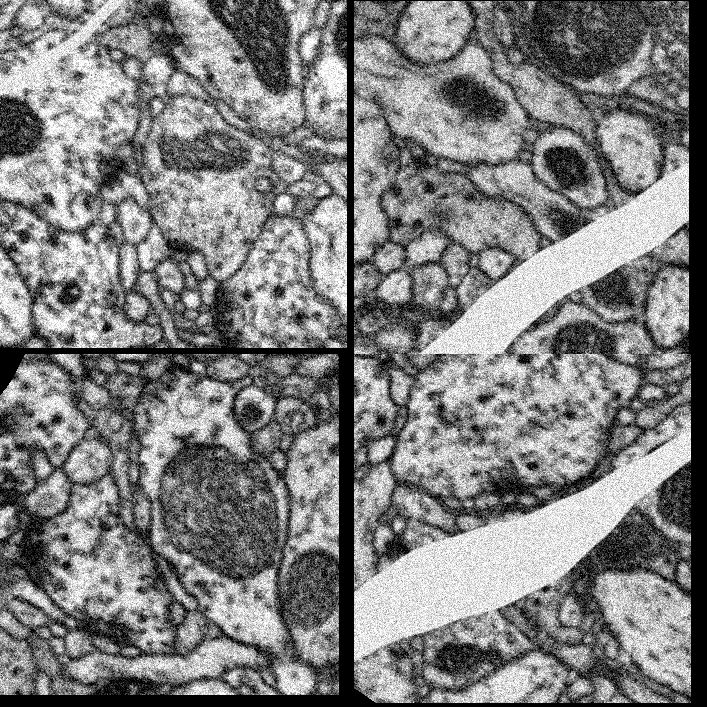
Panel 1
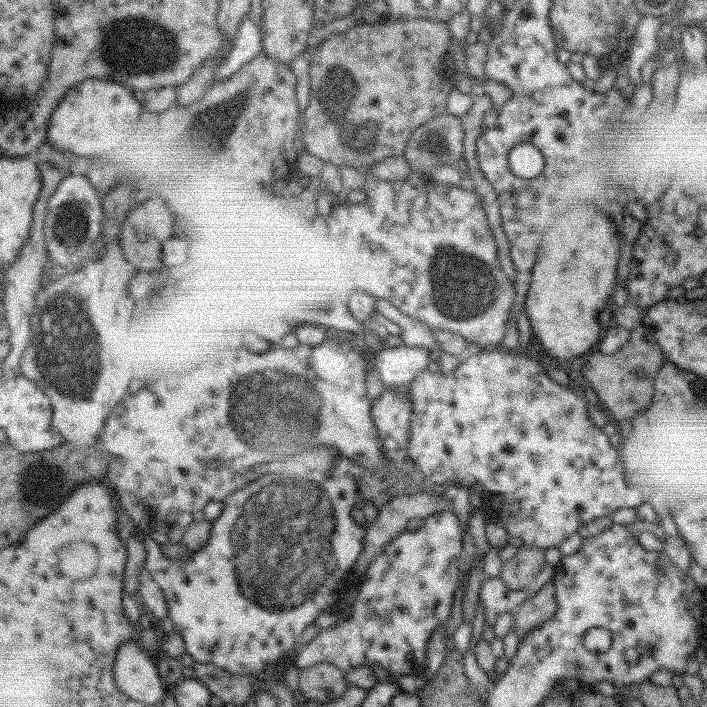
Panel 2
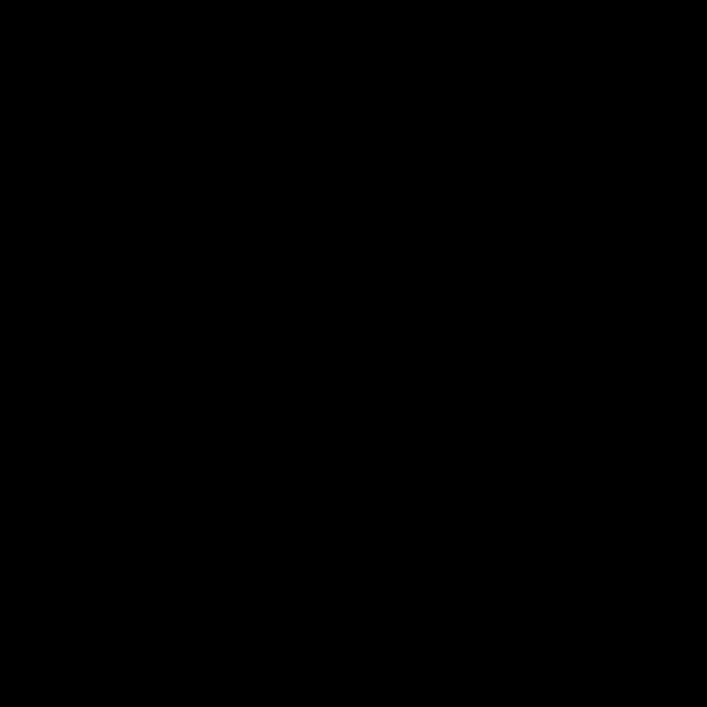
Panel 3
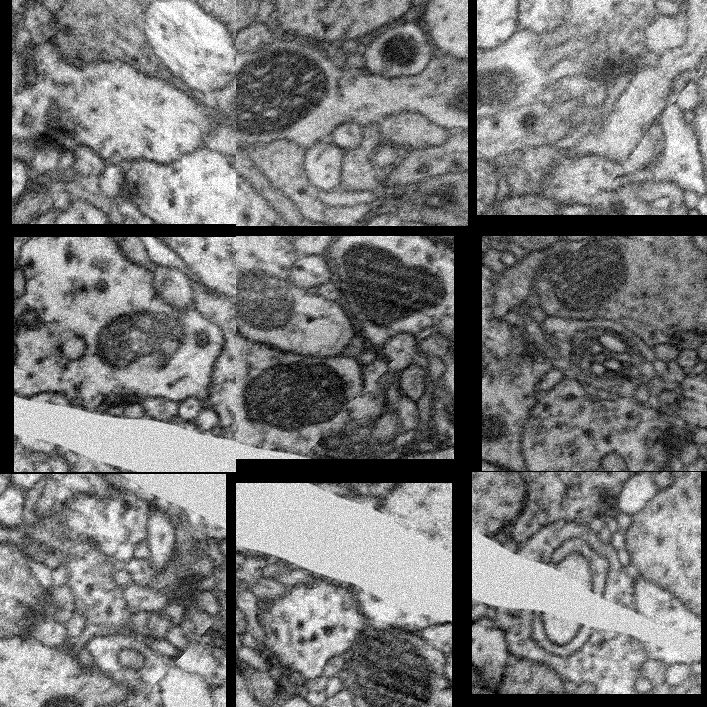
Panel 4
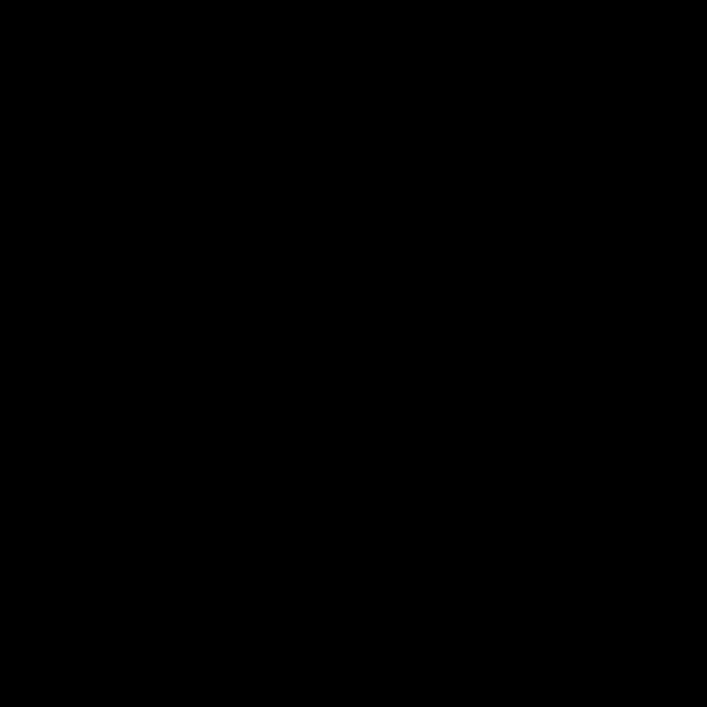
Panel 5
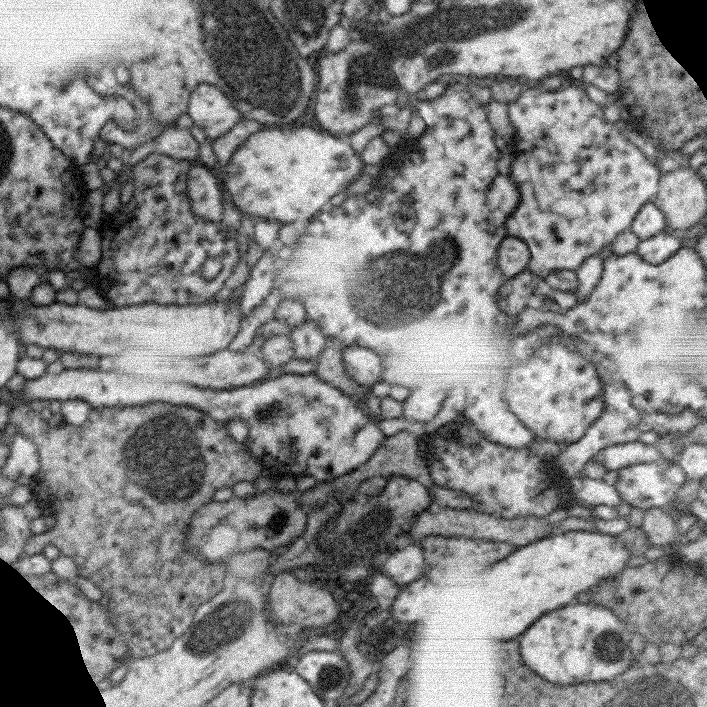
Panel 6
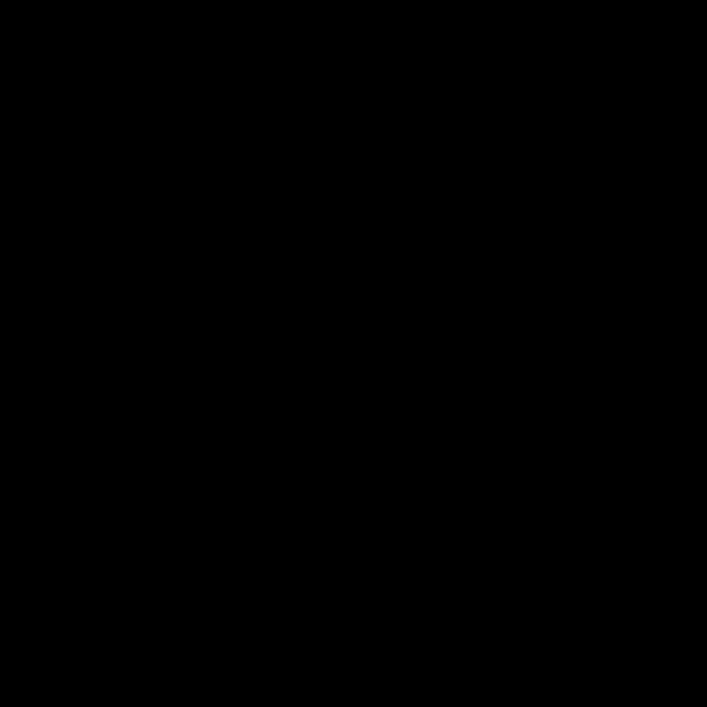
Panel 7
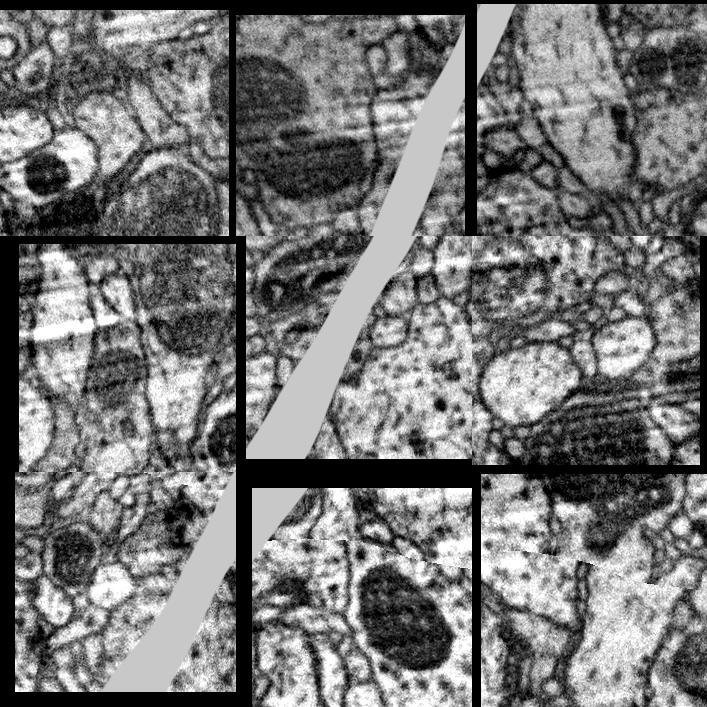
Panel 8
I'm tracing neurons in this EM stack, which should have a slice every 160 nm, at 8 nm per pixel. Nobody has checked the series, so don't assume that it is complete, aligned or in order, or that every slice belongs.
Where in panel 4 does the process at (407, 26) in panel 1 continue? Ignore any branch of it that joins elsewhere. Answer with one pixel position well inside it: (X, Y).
(186, 42)

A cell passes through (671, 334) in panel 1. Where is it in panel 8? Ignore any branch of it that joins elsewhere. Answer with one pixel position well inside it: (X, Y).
(13, 133)

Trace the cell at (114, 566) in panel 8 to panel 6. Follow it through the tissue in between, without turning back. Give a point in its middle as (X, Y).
(697, 461)

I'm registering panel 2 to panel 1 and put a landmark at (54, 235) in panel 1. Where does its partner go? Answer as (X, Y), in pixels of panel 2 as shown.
(498, 195)

